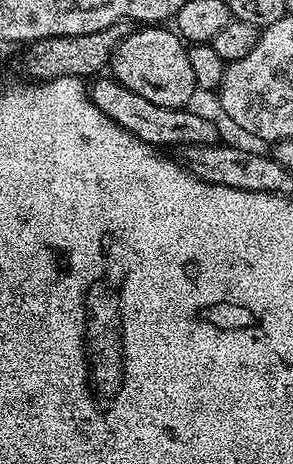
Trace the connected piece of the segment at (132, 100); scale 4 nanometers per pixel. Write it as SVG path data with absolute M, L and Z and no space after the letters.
M103 74L92 79L89 84L89 98L109 117L113 122L117 122L125 130L129 130L141 142L154 146L159 150L167 150L172 146L181 144L214 144L215 128L199 112L187 112L186 107L170 108L169 106L157 106L149 102L149 98L141 98L141 94L133 94L121 82L117 82L110 75Z

